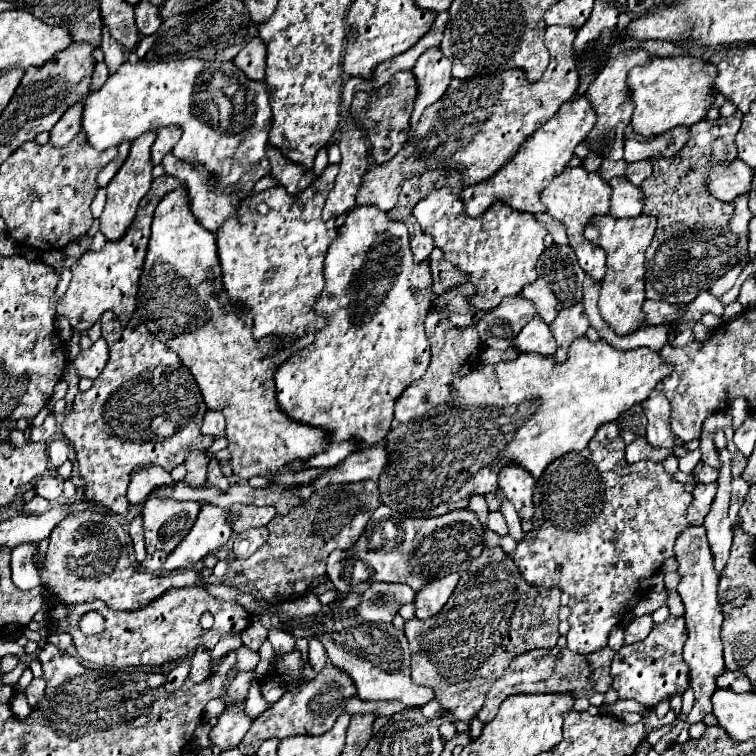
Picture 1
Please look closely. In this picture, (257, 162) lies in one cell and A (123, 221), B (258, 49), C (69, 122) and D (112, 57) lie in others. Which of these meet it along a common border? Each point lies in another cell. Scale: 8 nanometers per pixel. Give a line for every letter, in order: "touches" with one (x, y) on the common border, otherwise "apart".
A: touches (143, 133)
B: touches (244, 73)
C: touches (80, 117)
D: touches (118, 67)

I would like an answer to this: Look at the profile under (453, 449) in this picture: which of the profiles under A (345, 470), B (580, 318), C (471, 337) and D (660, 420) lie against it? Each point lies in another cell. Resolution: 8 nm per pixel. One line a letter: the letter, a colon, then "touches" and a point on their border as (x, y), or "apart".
A: touches (387, 462)
B: touches (568, 350)
C: touches (445, 402)
D: touches (647, 397)

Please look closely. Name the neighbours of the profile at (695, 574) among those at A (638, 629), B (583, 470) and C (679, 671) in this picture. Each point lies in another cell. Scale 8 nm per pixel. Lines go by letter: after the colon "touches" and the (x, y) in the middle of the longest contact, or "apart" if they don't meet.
A: apart
B: touches (675, 538)
C: touches (683, 648)

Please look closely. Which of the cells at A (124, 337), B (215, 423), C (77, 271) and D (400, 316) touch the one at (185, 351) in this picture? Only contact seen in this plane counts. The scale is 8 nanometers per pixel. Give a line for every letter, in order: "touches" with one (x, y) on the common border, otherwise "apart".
A: touches (179, 359)
B: touches (223, 417)
C: touches (148, 243)
D: touches (289, 415)

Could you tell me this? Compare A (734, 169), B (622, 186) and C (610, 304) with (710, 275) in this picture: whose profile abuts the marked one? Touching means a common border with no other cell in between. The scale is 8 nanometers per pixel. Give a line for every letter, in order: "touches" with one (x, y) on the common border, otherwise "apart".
A: touches (707, 174)
B: touches (643, 198)
C: touches (647, 248)

